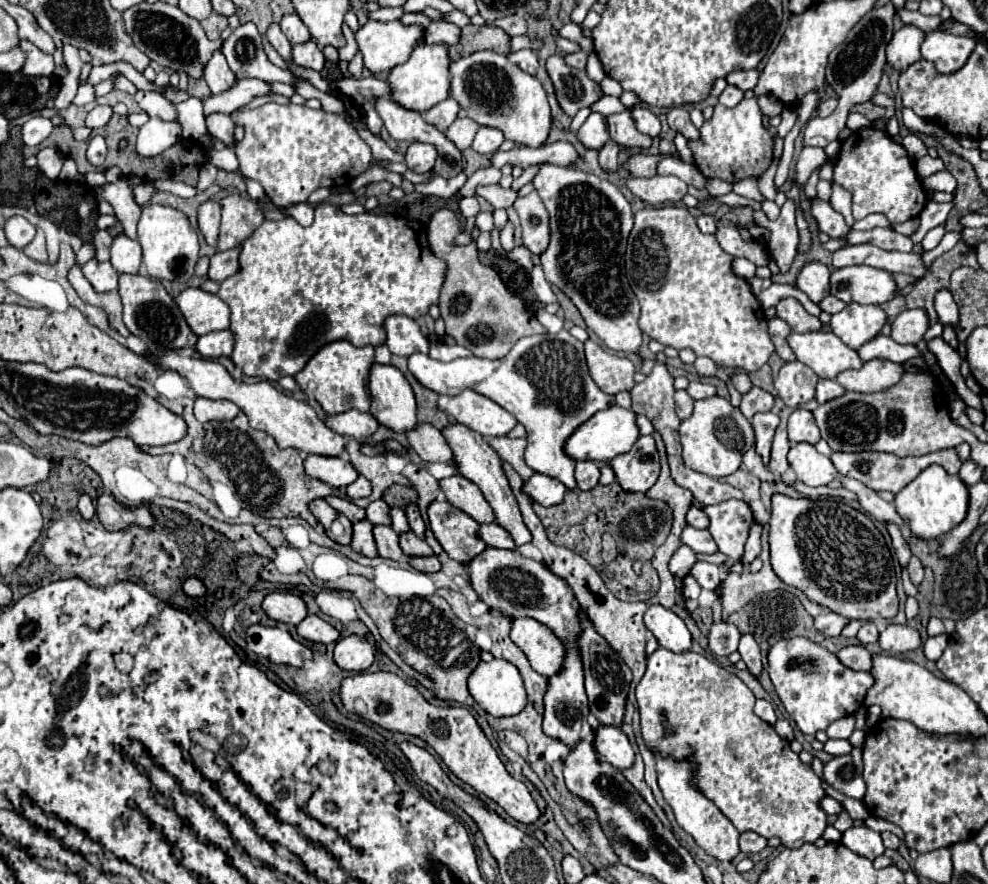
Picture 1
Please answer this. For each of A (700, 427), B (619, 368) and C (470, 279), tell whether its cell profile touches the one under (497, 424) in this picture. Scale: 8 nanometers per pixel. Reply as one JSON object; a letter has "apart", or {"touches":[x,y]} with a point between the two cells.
{"A":"apart","B":"apart","C":"apart"}

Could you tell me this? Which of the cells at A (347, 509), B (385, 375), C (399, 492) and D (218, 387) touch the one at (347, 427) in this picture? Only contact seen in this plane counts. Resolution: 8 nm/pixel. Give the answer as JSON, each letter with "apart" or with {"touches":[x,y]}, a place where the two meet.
{"A":"apart","B":{"touches":[374,418]},"C":"apart","D":{"touches":[334,430]}}

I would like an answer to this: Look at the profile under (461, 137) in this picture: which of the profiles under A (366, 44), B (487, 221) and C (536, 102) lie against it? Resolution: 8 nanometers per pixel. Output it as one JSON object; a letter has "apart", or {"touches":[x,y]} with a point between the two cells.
{"A":"apart","B":"apart","C":{"touches":[471,119]}}

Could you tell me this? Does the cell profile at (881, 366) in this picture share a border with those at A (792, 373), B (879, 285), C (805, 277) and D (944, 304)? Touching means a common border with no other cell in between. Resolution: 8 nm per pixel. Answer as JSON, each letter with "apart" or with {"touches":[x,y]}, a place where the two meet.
{"A":"apart","B":"apart","C":"apart","D":"apart"}

